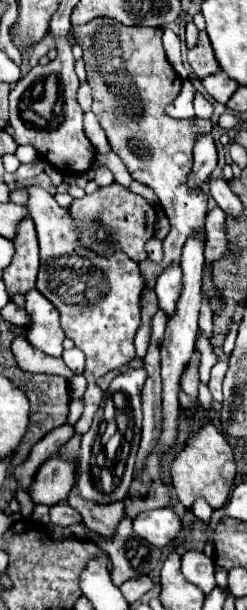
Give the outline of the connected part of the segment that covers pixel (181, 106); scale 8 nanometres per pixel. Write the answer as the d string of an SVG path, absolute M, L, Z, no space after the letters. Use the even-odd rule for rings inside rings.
M189 80L183 82L183 90L179 92L179 96L175 98L173 104L167 106L167 114L173 116L173 118L193 118L195 112L193 112L193 96L195 96L195 88Z

